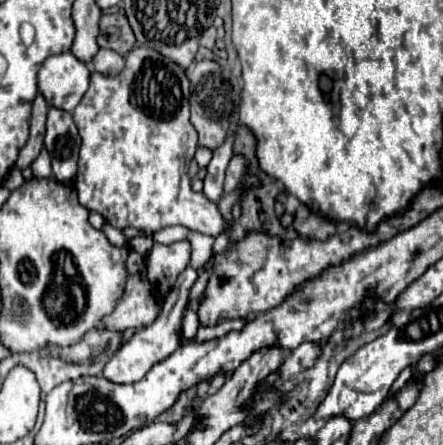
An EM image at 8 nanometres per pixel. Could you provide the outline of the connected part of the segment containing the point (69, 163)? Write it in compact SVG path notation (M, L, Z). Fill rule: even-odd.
M49 108L47 112L47 134L45 148L53 162L53 176L61 184L71 184L77 172L77 152L81 138L69 112Z

